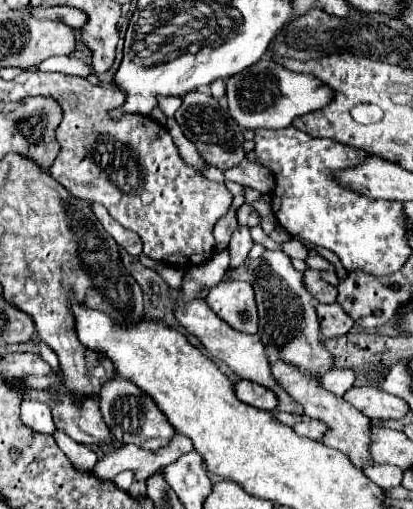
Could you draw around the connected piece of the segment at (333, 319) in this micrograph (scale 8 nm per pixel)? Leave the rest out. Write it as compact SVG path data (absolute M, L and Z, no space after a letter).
M339 303L331 305L317 305L317 317L321 323L321 333L325 337L339 337L349 333L349 329L355 325L355 321L343 311Z

